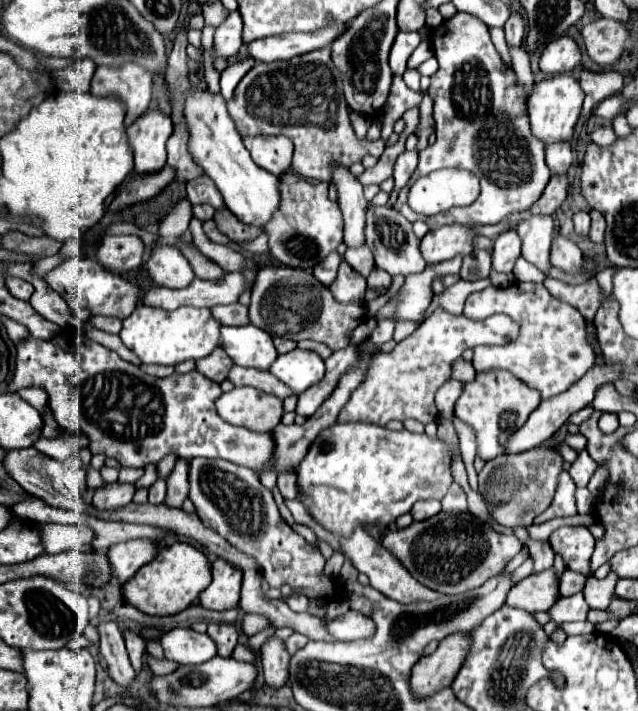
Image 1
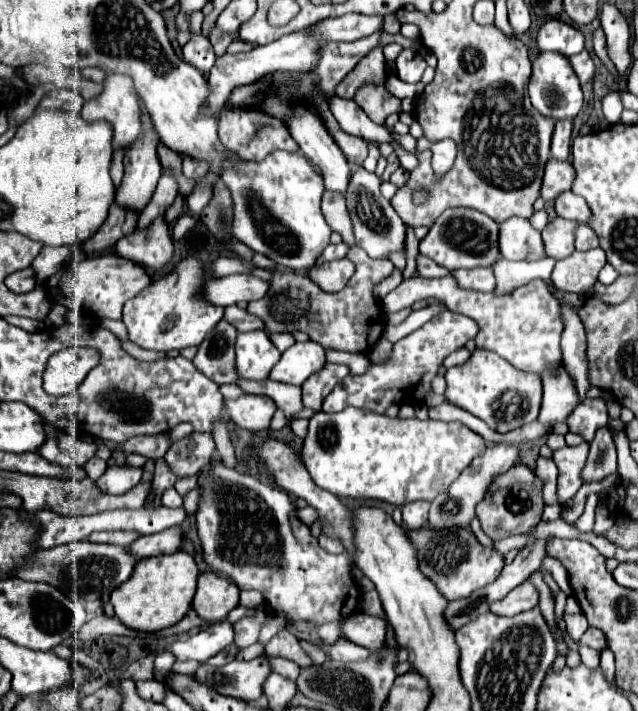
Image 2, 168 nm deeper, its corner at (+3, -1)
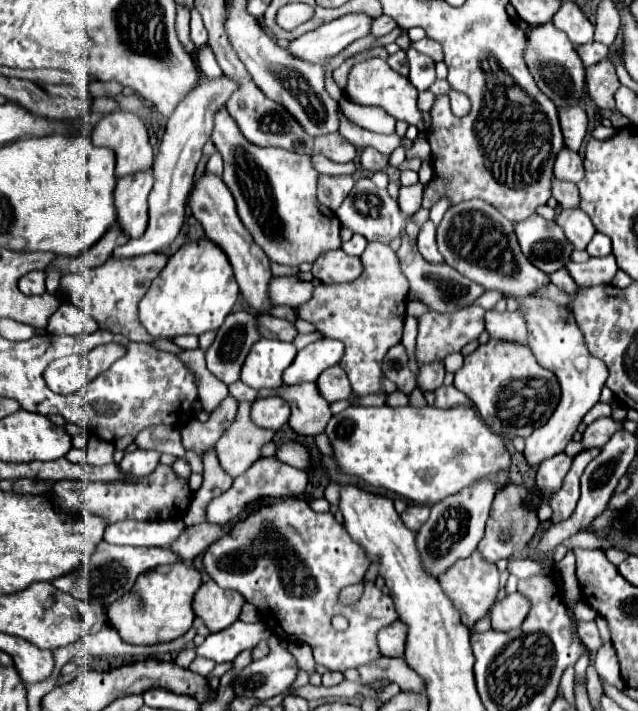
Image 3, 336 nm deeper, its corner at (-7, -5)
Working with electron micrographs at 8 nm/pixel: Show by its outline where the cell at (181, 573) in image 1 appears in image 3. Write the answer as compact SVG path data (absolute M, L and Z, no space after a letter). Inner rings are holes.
M192 563L160 565L140 575L132 591L124 593L108 607L108 623L118 631L122 641L130 645L156 645L174 641L192 627L192 597L200 585L202 577Z

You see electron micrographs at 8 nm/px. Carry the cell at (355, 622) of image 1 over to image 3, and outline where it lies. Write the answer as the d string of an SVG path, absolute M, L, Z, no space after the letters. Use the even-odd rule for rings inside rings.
M394 621L392 625L384 627L378 635L378 647L384 657L402 657L404 643L406 643L408 627L402 621Z

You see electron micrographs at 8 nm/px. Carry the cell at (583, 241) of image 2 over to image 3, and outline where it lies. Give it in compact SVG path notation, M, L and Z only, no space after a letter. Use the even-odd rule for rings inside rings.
M596 233L592 237L592 241L586 245L586 251L592 255L592 257L604 257L604 255L610 255L612 253L612 245L610 245L610 239L602 233Z

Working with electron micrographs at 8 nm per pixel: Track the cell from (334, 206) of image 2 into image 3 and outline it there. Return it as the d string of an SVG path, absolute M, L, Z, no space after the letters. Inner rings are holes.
M320 175L318 179L318 199L332 211L340 207L348 191L354 187L352 175Z

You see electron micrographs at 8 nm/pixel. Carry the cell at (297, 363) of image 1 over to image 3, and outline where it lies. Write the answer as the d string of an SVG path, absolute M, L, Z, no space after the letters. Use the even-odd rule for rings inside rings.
M318 339L316 343L298 351L292 365L284 371L284 383L298 385L304 381L316 381L320 373L336 365L344 355L344 343L336 339Z

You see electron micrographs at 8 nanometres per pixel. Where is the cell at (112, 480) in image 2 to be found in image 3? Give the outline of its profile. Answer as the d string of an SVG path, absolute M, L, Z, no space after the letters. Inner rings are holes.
M136 449L130 453L124 453L124 459L120 461L122 471L126 471L128 481L144 477L148 473L154 471L154 467L160 461L160 453L158 451L144 451L144 449Z

